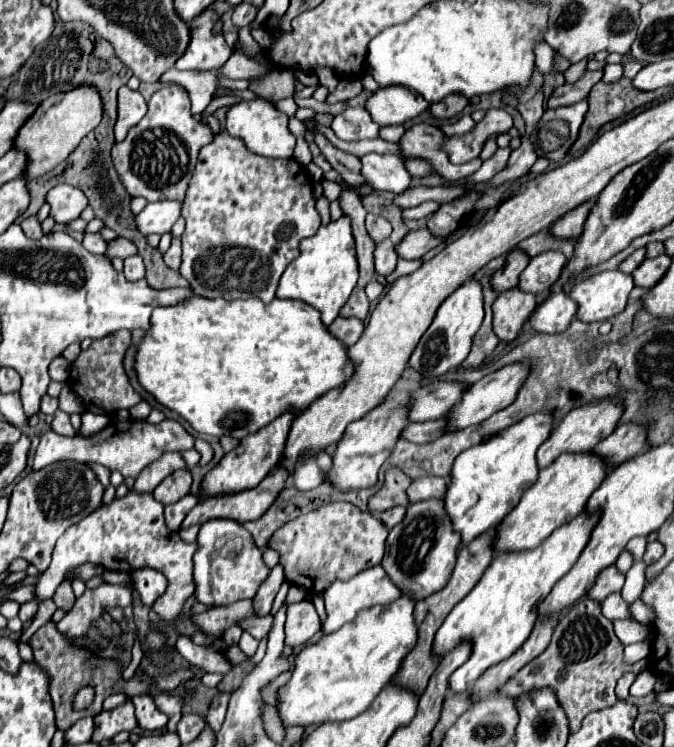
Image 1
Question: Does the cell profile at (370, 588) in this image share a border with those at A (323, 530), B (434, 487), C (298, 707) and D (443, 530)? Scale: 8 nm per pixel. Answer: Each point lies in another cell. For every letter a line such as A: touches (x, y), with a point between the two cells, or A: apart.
A: touches (350, 577)
B: apart
C: touches (361, 612)
D: touches (391, 580)

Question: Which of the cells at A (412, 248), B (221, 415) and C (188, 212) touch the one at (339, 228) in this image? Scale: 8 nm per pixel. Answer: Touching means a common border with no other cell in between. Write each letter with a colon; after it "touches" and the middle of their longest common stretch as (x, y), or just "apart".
A: apart
B: touches (309, 305)
C: touches (295, 258)

